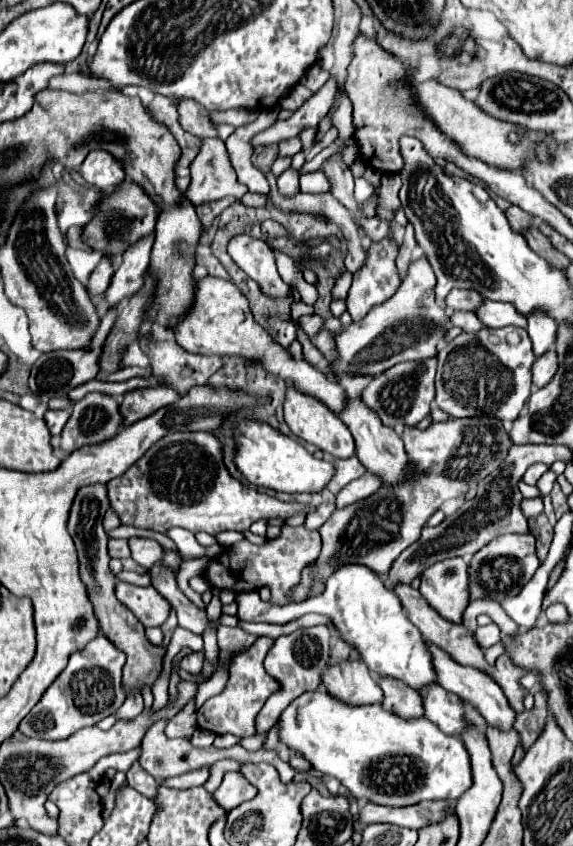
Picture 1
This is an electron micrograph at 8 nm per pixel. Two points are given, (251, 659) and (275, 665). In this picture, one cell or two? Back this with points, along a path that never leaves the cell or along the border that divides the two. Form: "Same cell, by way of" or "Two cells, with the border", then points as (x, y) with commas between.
Two cells, with the border (256, 735), (256, 716), (268, 701), (268, 698), (279, 688), (278, 682), (266, 672), (263, 665), (270, 648), (274, 645), (275, 639)

